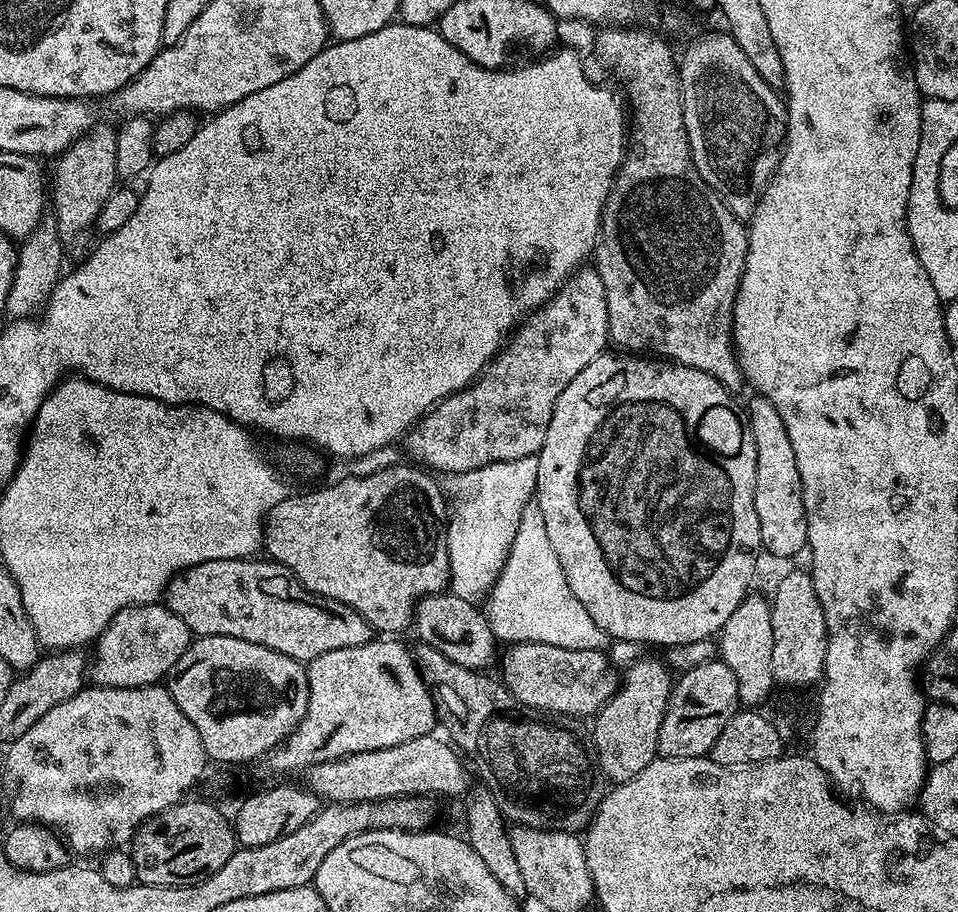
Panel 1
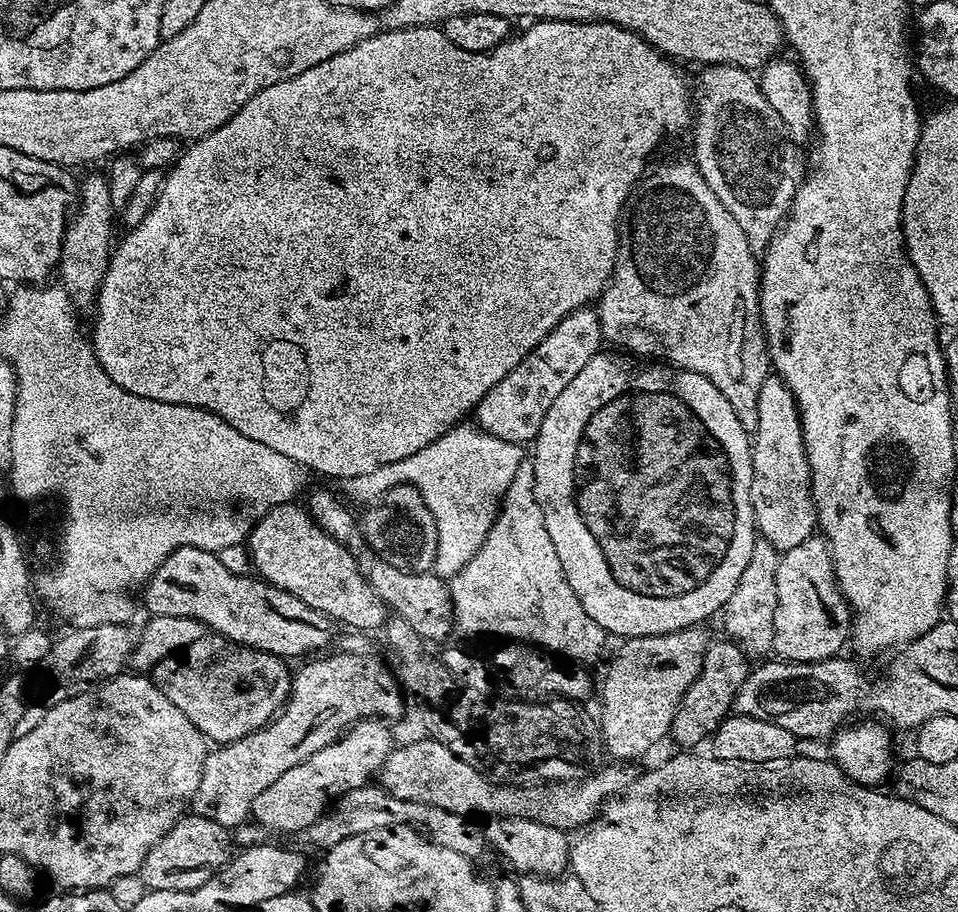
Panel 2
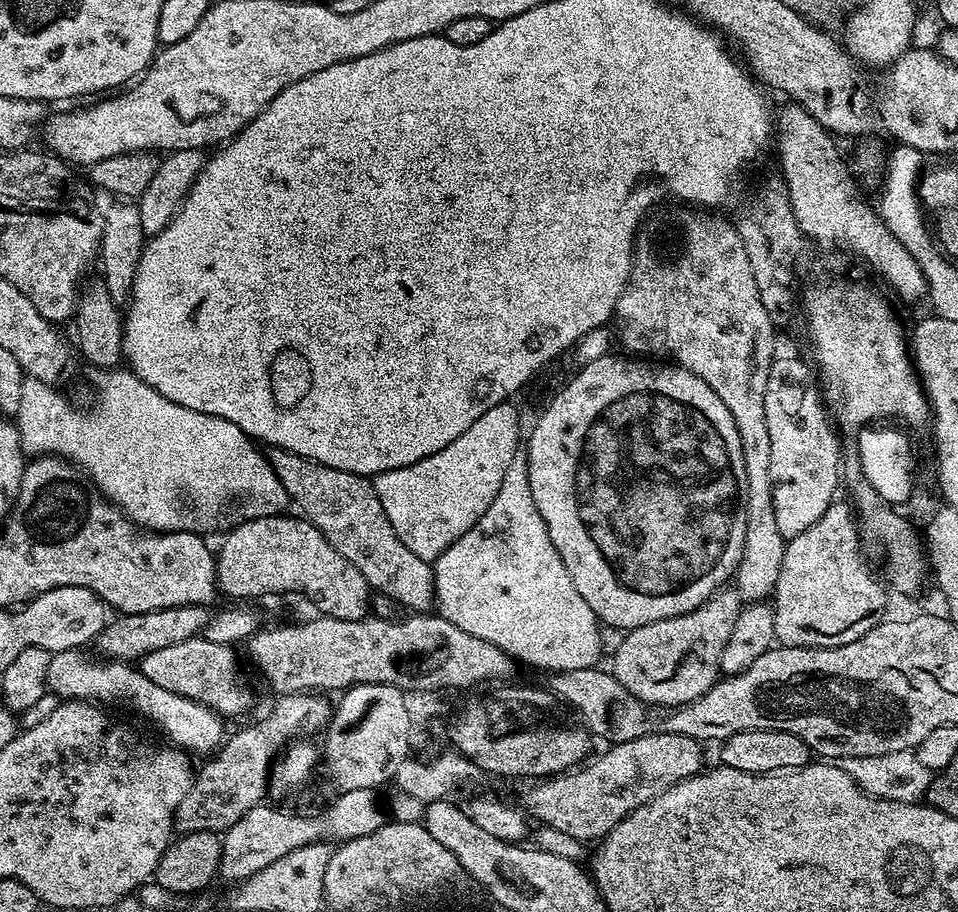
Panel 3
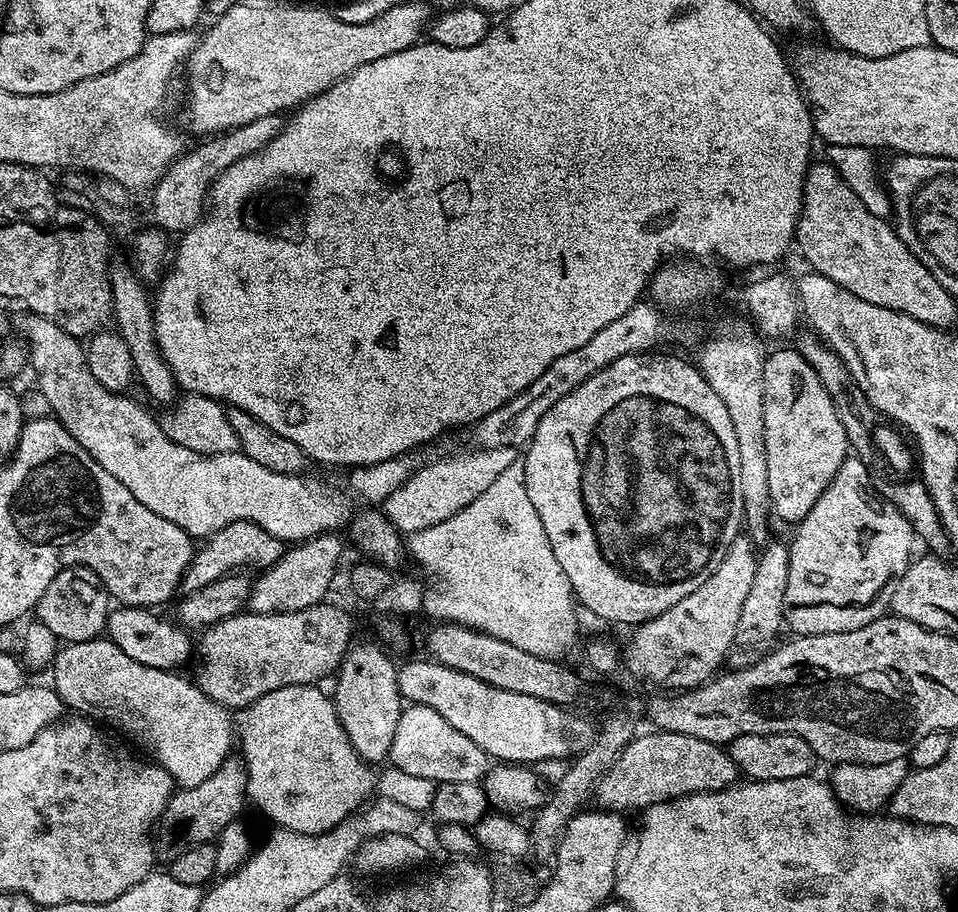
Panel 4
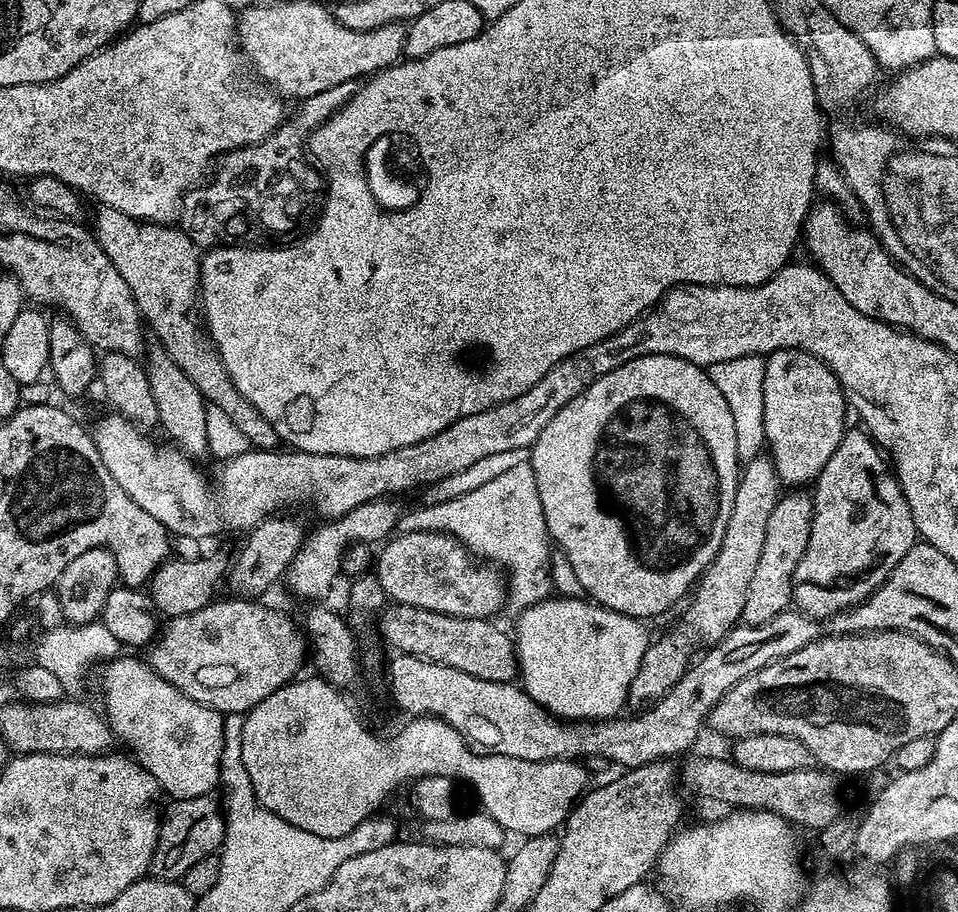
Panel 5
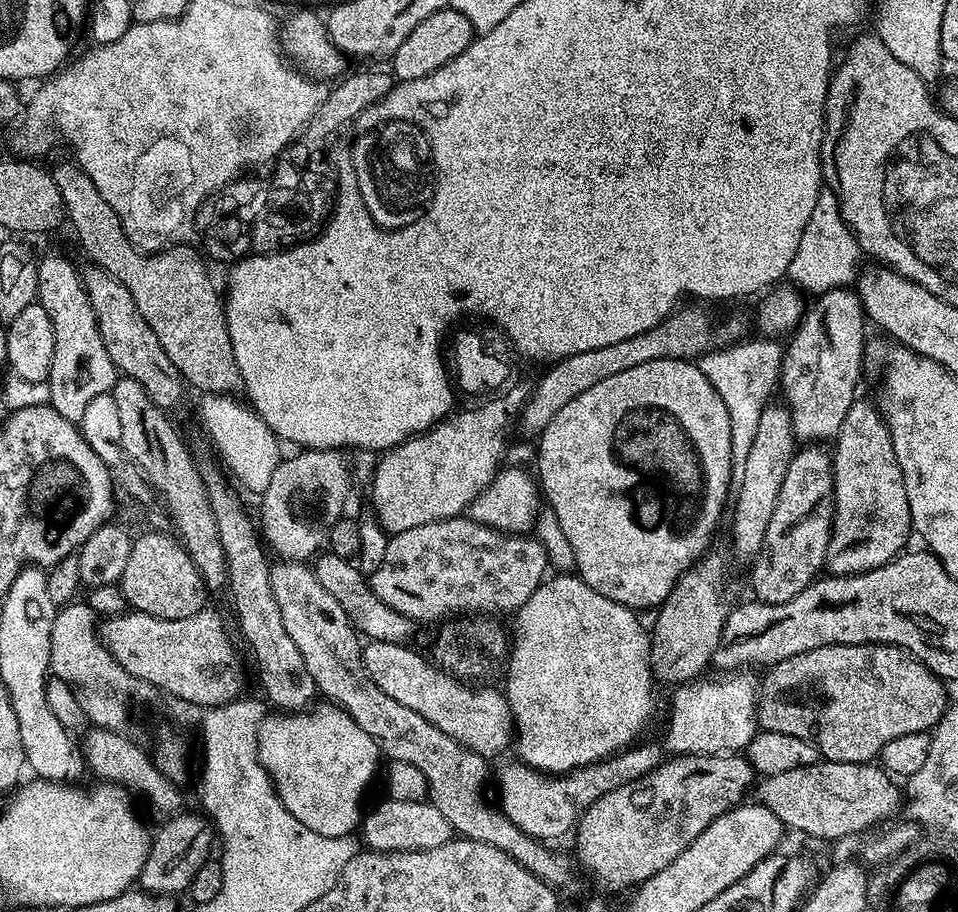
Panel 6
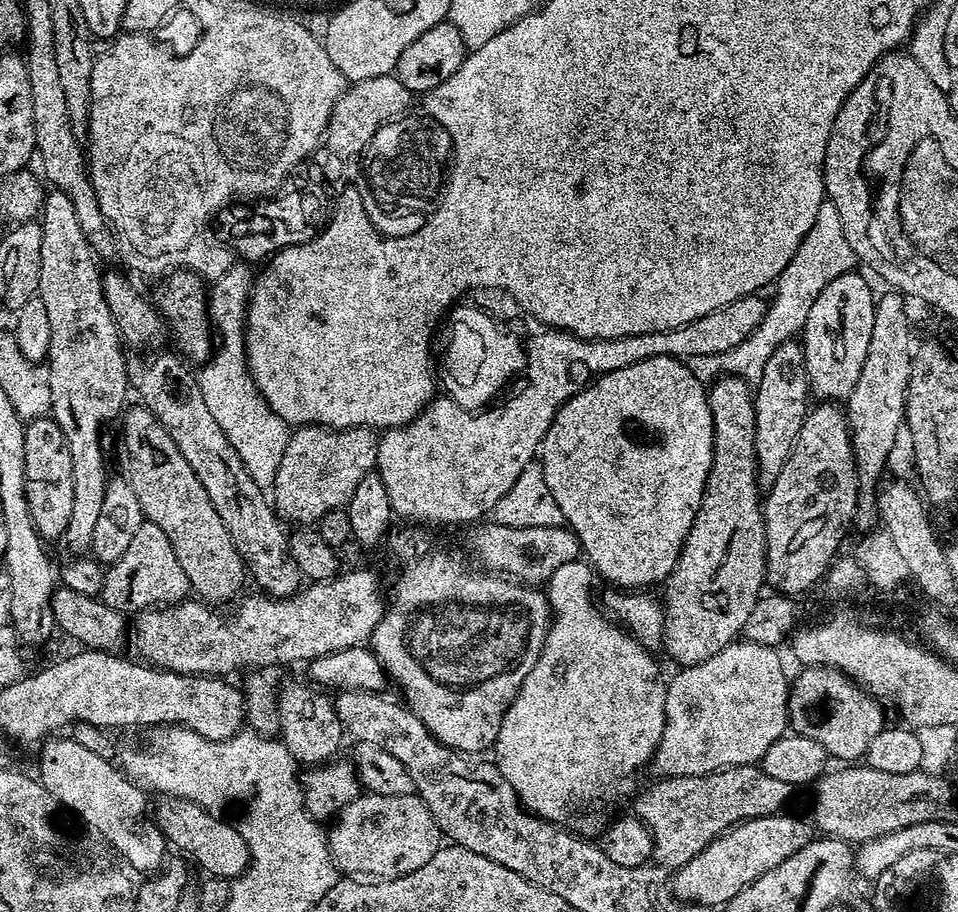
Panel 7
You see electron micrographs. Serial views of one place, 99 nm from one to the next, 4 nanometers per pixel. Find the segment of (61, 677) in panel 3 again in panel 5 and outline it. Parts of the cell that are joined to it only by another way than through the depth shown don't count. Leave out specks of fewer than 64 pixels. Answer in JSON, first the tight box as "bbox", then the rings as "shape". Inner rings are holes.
{"bbox":[102,656,224,800],"shape":[[[118,656],[103,667],[102,694],[108,706],[104,718],[113,735],[154,777],[165,797],[185,800],[215,793],[224,745],[223,713],[194,702],[140,660]]]}

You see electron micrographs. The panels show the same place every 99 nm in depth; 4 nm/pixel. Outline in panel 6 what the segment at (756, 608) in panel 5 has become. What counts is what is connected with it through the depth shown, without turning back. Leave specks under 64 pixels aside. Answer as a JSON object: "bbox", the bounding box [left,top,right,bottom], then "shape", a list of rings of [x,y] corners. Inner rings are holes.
{"bbox":[751,446,836,604],"shape":[[[804,446],[793,456],[778,494],[778,506],[774,506],[770,526],[766,529],[764,545],[751,565],[751,595],[767,604],[790,602],[790,598],[802,594],[824,568],[836,503],[832,458],[820,448],[823,447]]]}

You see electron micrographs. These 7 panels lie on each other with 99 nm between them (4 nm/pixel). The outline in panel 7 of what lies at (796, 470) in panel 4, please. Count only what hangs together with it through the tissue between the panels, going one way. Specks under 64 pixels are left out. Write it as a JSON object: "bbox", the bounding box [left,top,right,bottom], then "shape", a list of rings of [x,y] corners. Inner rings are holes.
{"bbox":[802,270,877,402],"shape":[[[853,270],[830,282],[818,294],[806,317],[802,331],[804,369],[811,395],[820,402],[847,401],[858,383],[858,374],[862,374],[866,350],[870,350],[877,297],[872,296],[867,278],[858,273]]]}

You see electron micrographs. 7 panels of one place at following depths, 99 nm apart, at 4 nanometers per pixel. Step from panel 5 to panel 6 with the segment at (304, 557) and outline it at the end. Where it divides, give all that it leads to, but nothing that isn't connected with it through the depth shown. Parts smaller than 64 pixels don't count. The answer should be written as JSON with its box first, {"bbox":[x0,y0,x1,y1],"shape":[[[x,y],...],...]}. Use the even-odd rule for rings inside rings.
{"bbox":[372,384,529,532],"shape":[[[514,384],[473,412],[453,411],[427,432],[402,441],[377,459],[380,461],[372,484],[372,508],[376,511],[374,519],[385,532],[414,530],[414,526],[426,526],[426,522],[445,520],[471,509],[474,498],[501,471],[504,435],[514,428],[514,421],[528,401],[529,385]]]}

